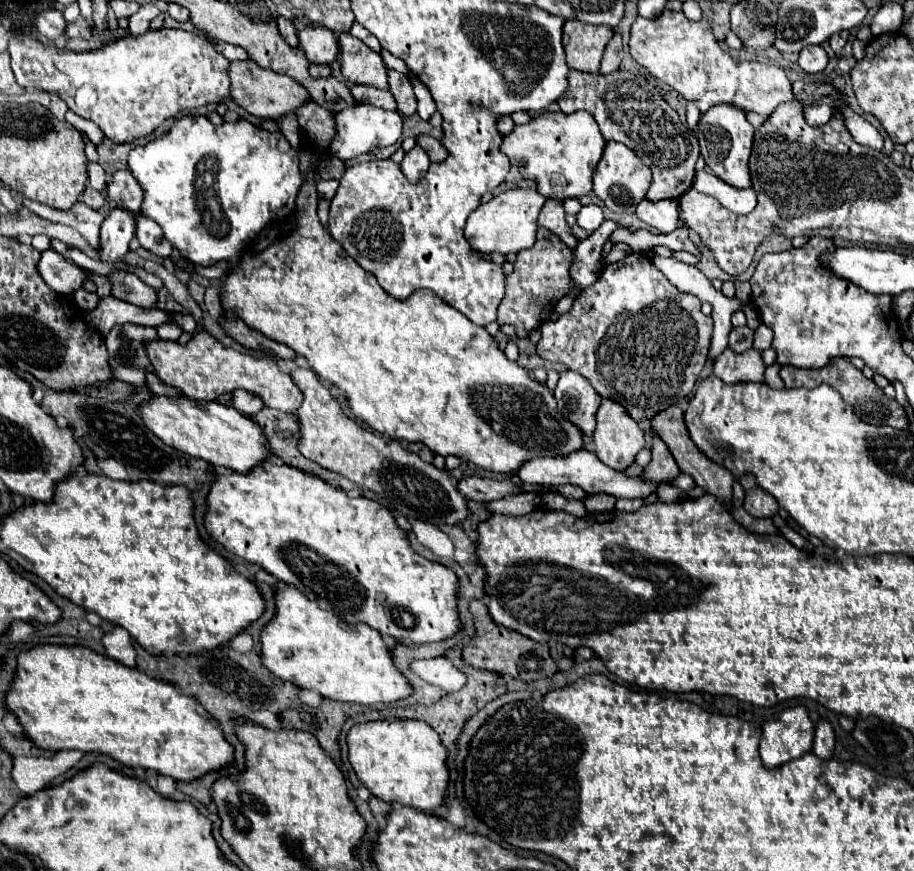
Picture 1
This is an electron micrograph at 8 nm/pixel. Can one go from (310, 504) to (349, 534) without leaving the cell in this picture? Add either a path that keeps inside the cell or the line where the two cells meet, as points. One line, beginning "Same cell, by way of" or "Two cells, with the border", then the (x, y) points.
Same cell, by way of (321, 513), (338, 539)

